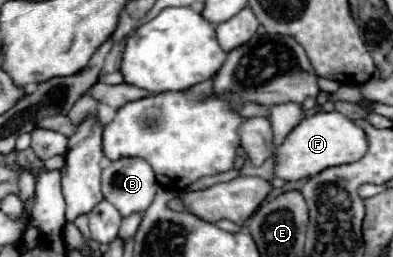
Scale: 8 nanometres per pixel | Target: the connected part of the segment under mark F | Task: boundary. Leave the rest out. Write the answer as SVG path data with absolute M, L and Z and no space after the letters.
M317 112L313 116L303 118L273 150L275 166L273 174L281 180L301 180L301 178L311 178L319 174L321 170L329 166L339 166L339 164L349 164L367 152L367 138L365 132L347 116L339 112Z

